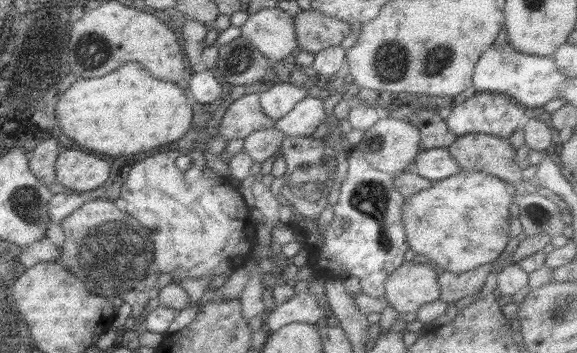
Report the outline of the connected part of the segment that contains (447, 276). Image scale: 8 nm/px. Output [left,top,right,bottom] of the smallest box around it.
[436,263,490,304]

